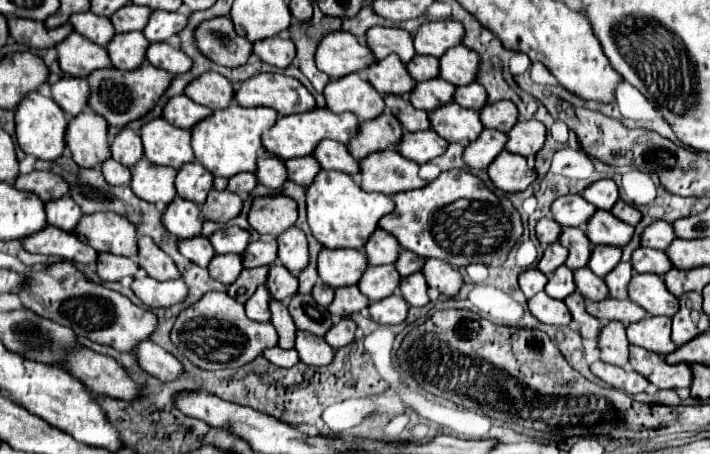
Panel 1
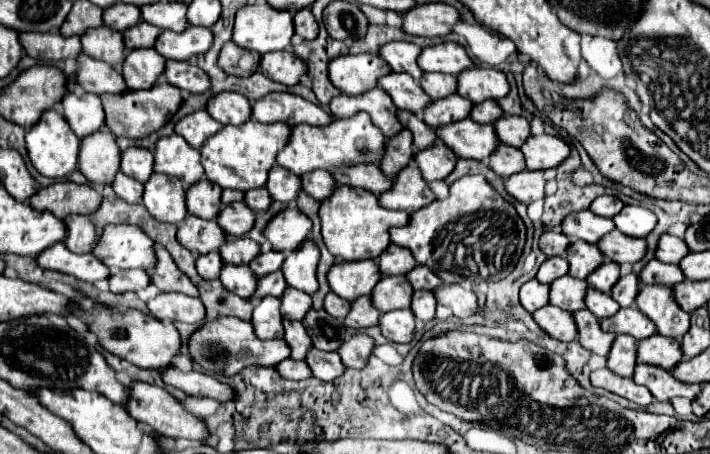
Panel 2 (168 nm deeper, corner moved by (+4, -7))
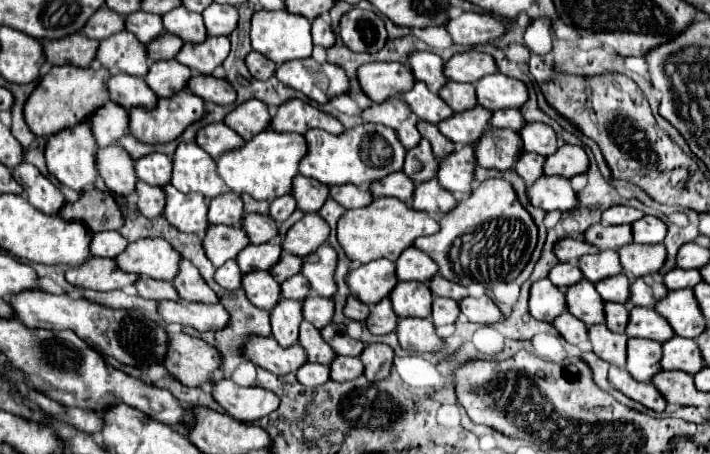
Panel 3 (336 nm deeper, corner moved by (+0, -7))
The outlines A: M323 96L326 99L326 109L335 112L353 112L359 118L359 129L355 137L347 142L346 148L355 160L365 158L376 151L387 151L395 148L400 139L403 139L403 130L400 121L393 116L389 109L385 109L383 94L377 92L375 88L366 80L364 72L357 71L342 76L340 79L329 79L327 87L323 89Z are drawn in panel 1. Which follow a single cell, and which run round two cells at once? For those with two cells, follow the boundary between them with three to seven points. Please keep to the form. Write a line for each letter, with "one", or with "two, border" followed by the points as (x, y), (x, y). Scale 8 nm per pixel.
A: two, border (384, 108), (374, 118), (359, 121)

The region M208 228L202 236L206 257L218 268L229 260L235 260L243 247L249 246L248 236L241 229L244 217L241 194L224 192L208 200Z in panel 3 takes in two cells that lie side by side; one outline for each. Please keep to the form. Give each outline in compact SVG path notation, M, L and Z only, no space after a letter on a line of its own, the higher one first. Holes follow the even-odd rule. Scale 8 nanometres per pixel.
M227 191L208 202L209 224L241 227L241 219L245 214L241 194Z
M208 224L202 236L202 246L213 267L218 268L226 261L235 260L238 252L249 246L249 240L241 227Z

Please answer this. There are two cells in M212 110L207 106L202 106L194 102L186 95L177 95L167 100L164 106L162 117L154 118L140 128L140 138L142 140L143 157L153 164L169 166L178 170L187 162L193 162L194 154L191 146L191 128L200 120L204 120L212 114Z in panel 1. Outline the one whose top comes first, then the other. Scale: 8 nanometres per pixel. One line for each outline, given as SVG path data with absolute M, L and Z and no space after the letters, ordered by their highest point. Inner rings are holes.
M177 95L167 100L162 117L172 126L191 129L200 120L210 116L212 112L207 106L194 102L186 95Z
M160 117L142 124L139 131L143 157L149 162L178 170L187 162L195 161L191 129L172 126Z

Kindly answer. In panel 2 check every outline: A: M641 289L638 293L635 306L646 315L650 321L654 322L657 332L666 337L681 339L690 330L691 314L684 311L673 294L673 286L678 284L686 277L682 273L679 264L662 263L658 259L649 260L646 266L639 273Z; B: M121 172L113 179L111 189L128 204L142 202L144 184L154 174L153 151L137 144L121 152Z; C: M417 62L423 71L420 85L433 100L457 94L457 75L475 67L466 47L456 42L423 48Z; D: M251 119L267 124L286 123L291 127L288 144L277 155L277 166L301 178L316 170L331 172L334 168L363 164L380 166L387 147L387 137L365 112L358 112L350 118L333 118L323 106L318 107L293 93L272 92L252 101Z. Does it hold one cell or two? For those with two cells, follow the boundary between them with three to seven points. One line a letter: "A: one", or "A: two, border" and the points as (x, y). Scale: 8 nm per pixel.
A: two, border (642, 285), (663, 284), (672, 287)
B: two, border (121, 172), (132, 176), (143, 184)
C: two, border (423, 72), (443, 72), (456, 76)
D: two, border (333, 118), (325, 125), (301, 123), (291, 128)

